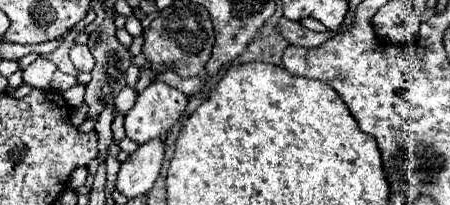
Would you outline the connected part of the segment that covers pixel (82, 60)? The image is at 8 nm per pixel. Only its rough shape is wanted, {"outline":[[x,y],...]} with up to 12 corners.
{"outline":[[73,44],[69,54],[79,72],[91,72],[87,44]]}

